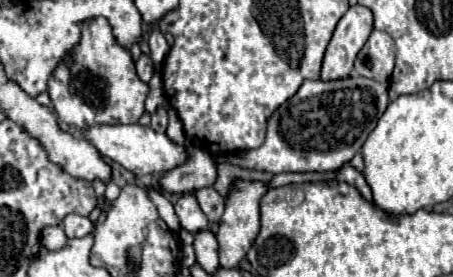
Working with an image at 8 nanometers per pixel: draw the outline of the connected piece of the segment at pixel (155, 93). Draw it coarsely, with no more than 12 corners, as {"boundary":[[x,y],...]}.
{"boundary":[[161,76],[149,82],[145,110],[153,114],[165,100]]}

